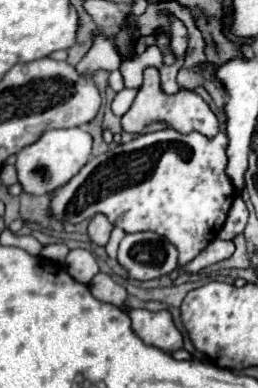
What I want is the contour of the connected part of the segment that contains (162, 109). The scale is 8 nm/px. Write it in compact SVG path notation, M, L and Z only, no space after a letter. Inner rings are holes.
M148 67L148 69L144 69L144 83L142 83L132 107L122 117L122 129L128 133L140 133L146 125L150 125L154 121L166 121L172 129L176 129L180 133L200 131L206 137L214 137L220 131L220 123L218 123L216 115L210 111L210 107L206 105L206 101L200 95L196 95L194 91L188 91L188 89L182 89L176 95L162 93L158 69Z

